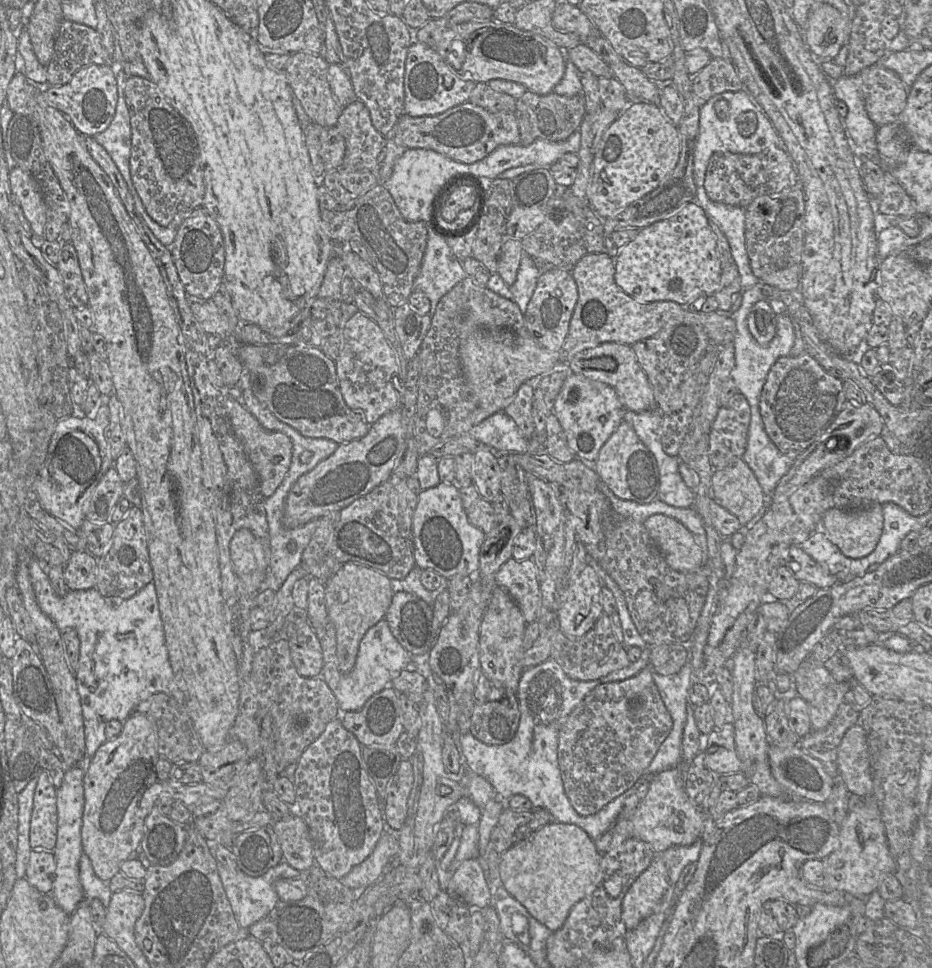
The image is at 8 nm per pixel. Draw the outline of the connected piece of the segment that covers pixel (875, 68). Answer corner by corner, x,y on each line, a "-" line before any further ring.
874,64
860,73
861,91
868,118
876,127
899,121
909,88
898,74

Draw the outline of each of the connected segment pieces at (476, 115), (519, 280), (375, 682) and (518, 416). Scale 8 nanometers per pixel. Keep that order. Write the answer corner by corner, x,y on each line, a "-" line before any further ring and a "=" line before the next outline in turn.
470,101
434,116
412,117
403,113
390,133
384,136
408,149
431,149
464,164
482,160
499,146
520,144
518,122
513,112
492,113
=
524,252
514,284
510,290
514,301
524,314
537,286
542,270
537,266
537,261
=
382,618
362,638
355,664
351,671
342,674
338,670
336,631
334,626
330,623
318,634
323,655
321,677
335,695
340,709
346,712
360,710
372,695
390,686
391,680
401,670
406,669
406,666
414,657
397,641
389,628
388,622
385,618
=
532,382
522,384
513,402
503,412
516,422
521,434
531,441
535,433
533,408
534,386

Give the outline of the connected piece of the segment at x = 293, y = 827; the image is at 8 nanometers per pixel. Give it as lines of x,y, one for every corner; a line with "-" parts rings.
290,815
272,825
280,843
283,860
294,869
308,872
314,865
313,844
309,829
301,816

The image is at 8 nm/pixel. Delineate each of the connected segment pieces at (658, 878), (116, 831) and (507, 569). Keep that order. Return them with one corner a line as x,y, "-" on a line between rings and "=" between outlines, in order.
655,855
623,898
622,920
627,930
634,929
655,912
668,886
667,867
661,857
=
133,712
123,722
120,734
103,743
86,763
83,779
82,849
89,857
96,876
104,882
109,882
120,871
121,864
139,848
144,820
161,794
169,794
189,808
202,801
222,801
227,794
226,790
204,782
183,784
159,779
156,773
159,756
154,719
=
510,558
495,576
497,585
504,588
521,609
527,624
537,621
543,612
538,569
532,558
517,561

